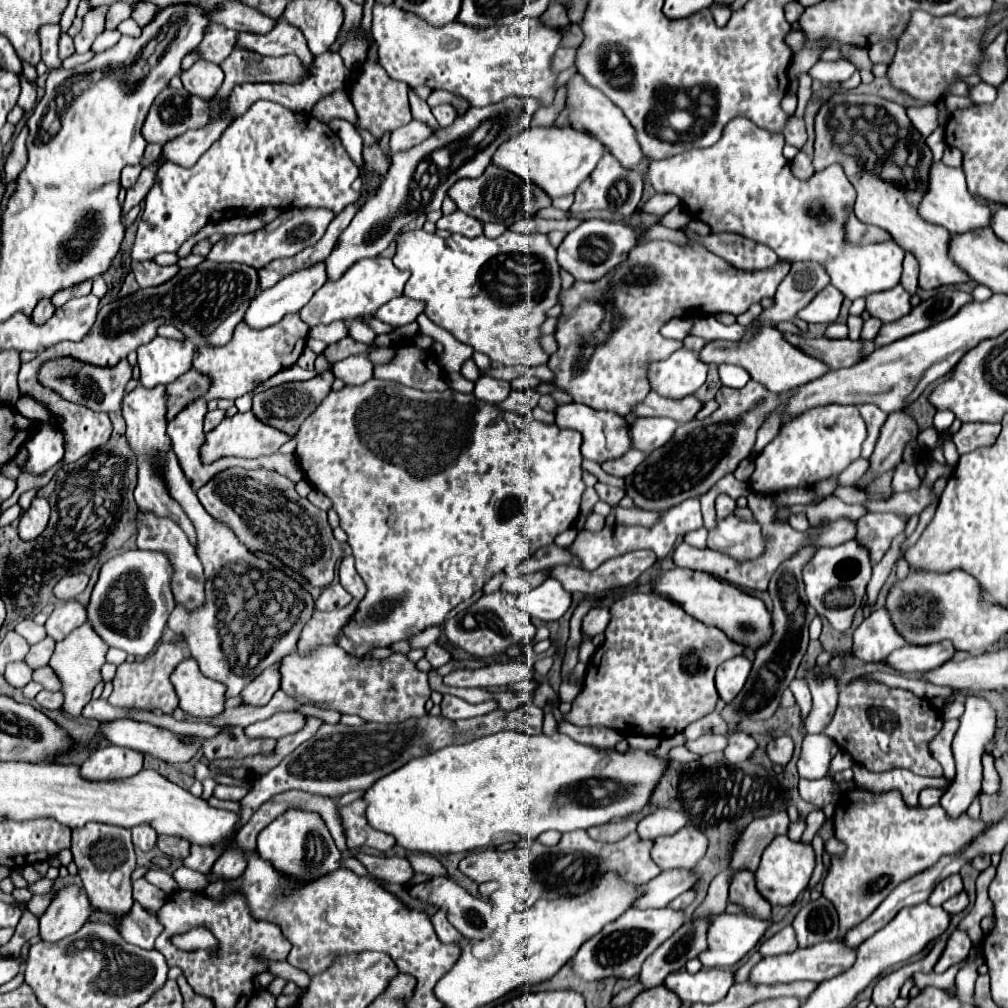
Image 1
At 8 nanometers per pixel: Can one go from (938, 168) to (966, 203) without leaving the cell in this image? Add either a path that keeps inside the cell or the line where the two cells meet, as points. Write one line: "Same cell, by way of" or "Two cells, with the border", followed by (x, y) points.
Same cell, by way of (949, 192)

